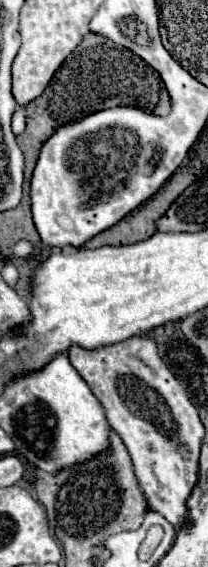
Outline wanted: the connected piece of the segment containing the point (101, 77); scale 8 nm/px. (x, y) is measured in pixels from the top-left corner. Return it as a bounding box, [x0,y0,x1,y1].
[17,33,171,185]

